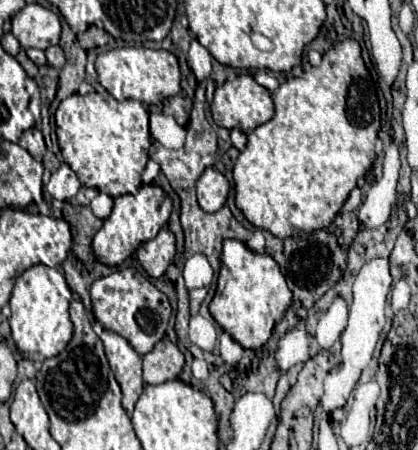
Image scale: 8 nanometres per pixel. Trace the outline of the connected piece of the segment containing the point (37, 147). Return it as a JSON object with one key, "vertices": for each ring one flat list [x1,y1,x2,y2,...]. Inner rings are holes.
{"vertices":[[30,128,22,134,20,142,18,142,22,148,26,148,32,156,40,156,46,152,46,145,42,132,38,128]]}

